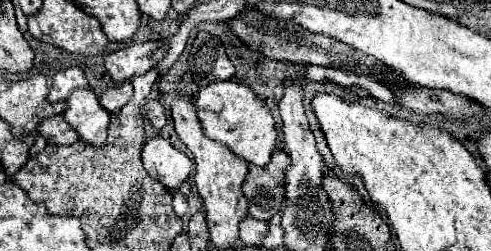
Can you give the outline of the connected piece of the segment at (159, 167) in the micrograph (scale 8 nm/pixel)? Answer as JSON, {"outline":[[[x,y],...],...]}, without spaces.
{"outline":[[[159,135],[147,139],[147,143],[143,145],[141,159],[147,173],[167,189],[181,187],[181,183],[189,177],[193,169],[193,161]]]}

